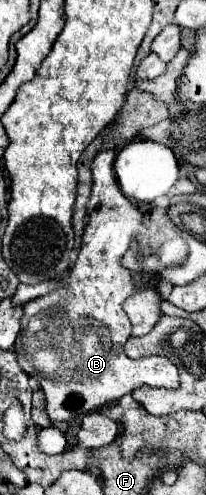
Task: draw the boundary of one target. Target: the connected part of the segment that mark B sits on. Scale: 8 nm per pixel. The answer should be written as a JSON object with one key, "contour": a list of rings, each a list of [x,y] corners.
{"contour":[[[102,149],[92,161],[92,197],[88,203],[88,223],[82,235],[82,247],[74,267],[68,271],[68,281],[62,283],[56,291],[32,299],[24,305],[24,315],[20,319],[20,335],[16,339],[16,355],[20,367],[38,379],[40,389],[46,399],[46,413],[52,421],[72,421],[84,411],[102,407],[108,401],[116,401],[126,393],[142,385],[176,389],[180,387],[176,365],[165,356],[154,354],[143,359],[130,359],[124,353],[124,343],[130,335],[130,319],[126,317],[122,303],[136,291],[134,281],[128,269],[120,265],[122,255],[142,231],[142,213],[136,205],[120,191],[116,173],[114,173],[116,149]]]}

